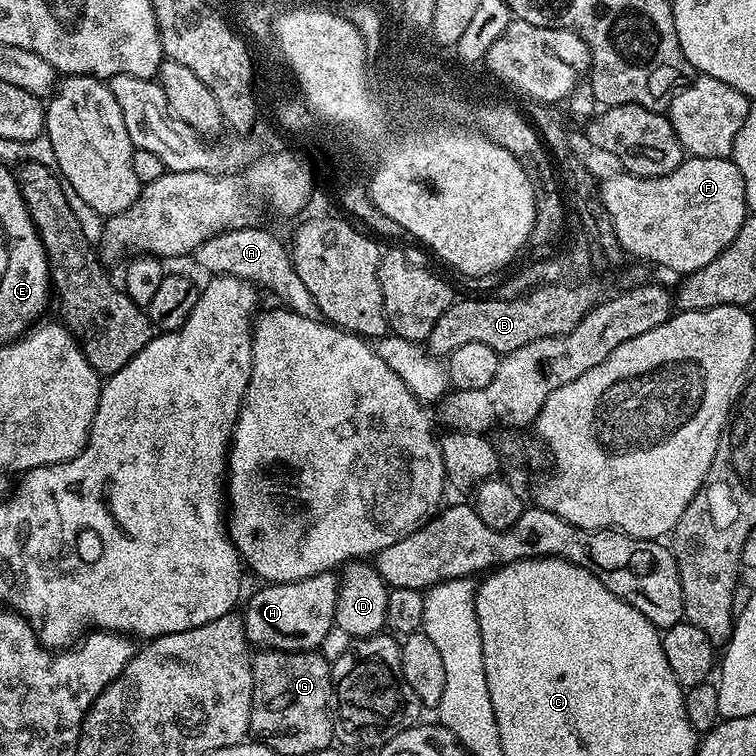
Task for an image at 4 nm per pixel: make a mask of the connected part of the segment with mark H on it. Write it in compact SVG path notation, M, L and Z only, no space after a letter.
M335 571L285 584L265 583L242 608L249 645L273 652L310 652L334 632L341 577Z

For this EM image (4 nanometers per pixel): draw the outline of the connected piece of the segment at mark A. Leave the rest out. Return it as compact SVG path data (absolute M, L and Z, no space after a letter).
M264 226L232 228L229 232L219 232L195 248L194 258L208 274L251 280L261 289L269 288L288 311L302 314L302 318L321 319L318 302L314 302L314 294L310 294L302 278L298 278L298 270L292 264L285 241L283 244L274 233L267 232Z

